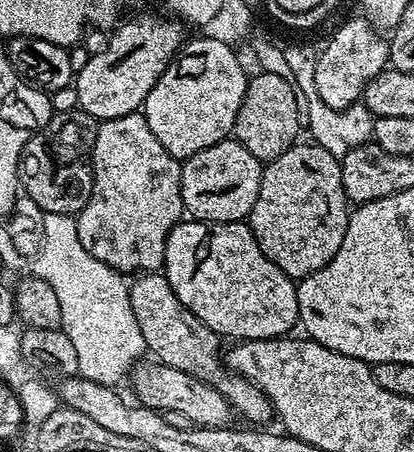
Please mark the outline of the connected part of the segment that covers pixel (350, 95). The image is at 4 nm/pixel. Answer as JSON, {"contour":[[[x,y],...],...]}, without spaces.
{"contour":[[[368,19],[349,20],[329,41],[325,44],[325,49],[320,49],[316,57],[315,66],[315,90],[329,108],[346,109],[353,107],[362,99],[365,83],[371,78],[375,78],[389,63],[389,46],[384,39],[380,40],[378,29],[374,27]]]}

